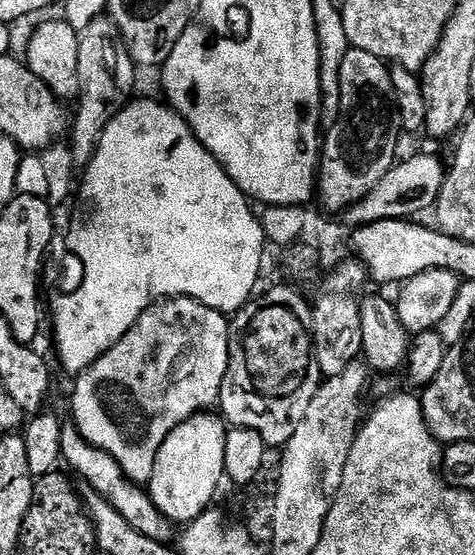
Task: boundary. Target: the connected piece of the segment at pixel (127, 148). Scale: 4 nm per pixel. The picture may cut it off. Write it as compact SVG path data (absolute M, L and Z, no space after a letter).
M131 100L106 124L98 150L85 166L82 186L76 189L78 206L70 221L68 249L84 263L84 279L78 289L58 295L62 297L54 301L54 345L71 375L92 367L96 359L116 347L142 312L159 299L191 297L233 315L256 293L266 233L254 214L251 198L200 143L189 122L159 101Z

